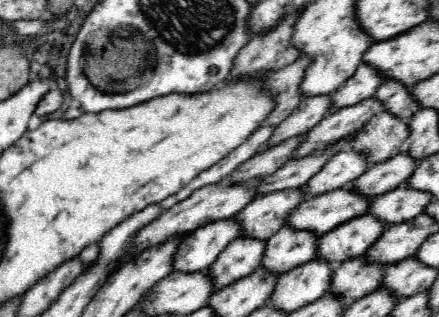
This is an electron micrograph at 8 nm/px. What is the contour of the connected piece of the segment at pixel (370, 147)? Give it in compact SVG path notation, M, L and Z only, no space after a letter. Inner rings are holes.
M388 110L373 115L354 139L353 150L367 153L371 164L398 155L410 138L410 119L410 116L398 117Z

